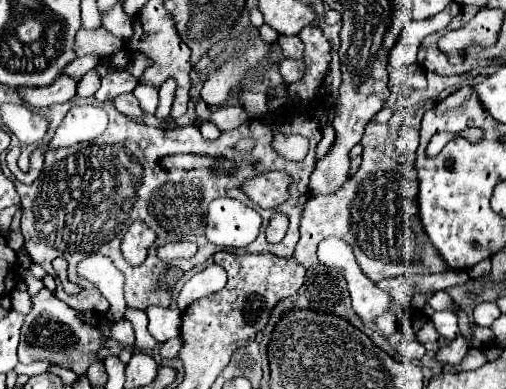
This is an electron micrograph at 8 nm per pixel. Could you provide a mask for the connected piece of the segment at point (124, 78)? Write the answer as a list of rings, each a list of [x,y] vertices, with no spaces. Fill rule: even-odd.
[[[110,72],[106,78],[102,78],[102,86],[94,94],[98,102],[114,100],[122,92],[132,92],[136,88],[138,80],[130,72]]]

